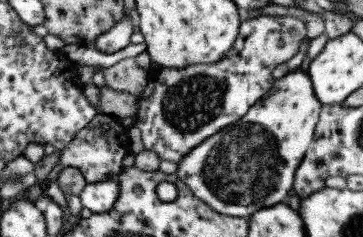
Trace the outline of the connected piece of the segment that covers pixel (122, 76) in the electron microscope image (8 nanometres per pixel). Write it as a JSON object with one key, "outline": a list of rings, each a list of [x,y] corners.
{"outline":[[[133,57],[126,59],[120,66],[103,69],[107,87],[117,91],[125,91],[139,97],[147,85],[149,71],[139,68]]]}

